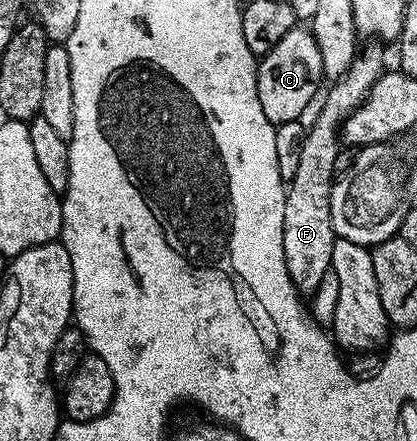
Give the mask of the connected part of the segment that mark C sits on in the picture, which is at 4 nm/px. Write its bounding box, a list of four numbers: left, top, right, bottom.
[257,25,323,125]

